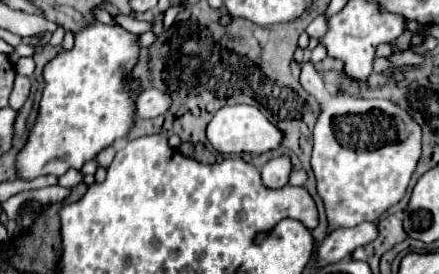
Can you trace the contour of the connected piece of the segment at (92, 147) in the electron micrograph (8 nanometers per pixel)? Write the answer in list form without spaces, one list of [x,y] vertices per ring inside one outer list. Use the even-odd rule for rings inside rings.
[[[94,22],[76,34],[76,44],[70,52],[62,50],[50,64],[44,68],[44,94],[40,102],[38,122],[24,146],[24,150],[16,158],[18,176],[24,180],[32,180],[36,176],[62,176],[68,168],[80,170],[84,162],[94,160],[100,150],[110,146],[116,138],[126,138],[128,130],[134,126],[134,90],[136,82],[126,82],[124,72],[130,72],[138,58],[138,42],[136,36],[126,32],[122,26],[106,26],[102,22]]]

